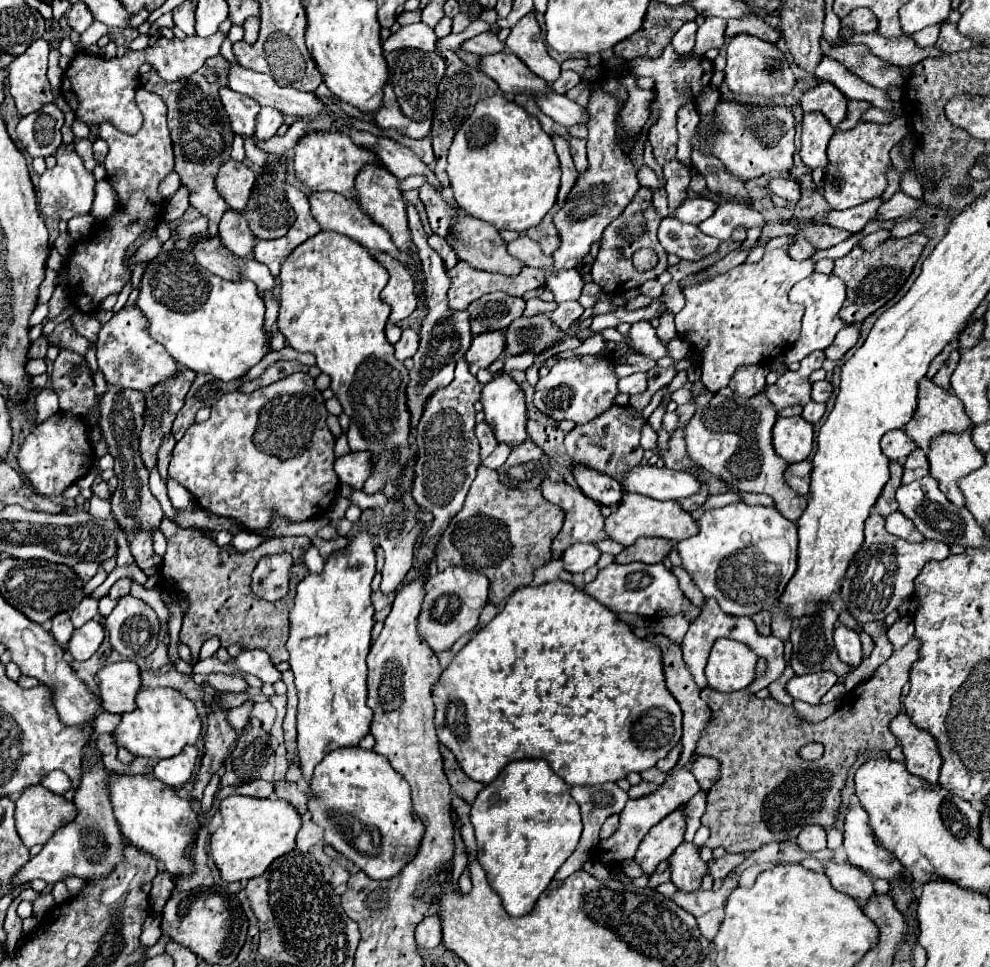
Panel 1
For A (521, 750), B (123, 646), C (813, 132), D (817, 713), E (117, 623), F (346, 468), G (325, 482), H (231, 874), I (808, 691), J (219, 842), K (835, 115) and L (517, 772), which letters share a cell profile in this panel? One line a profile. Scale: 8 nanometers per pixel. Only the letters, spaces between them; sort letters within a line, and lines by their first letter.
A
B E
C
D
F
G
H J
I
K
L

